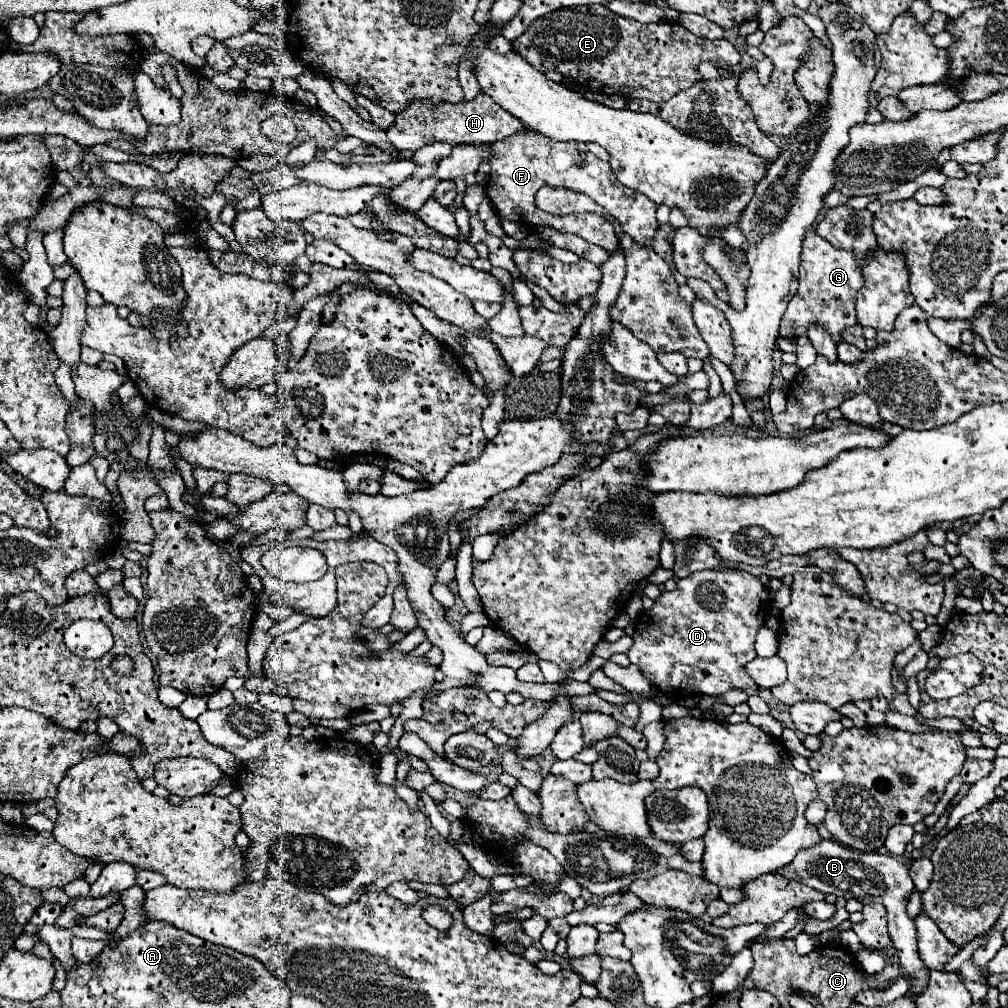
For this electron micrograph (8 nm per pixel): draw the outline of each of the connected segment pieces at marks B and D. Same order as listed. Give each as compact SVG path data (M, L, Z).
M820 840L818 844L804 848L796 854L796 858L786 864L784 868L776 870L778 876L796 880L804 886L810 886L814 890L820 890L824 894L836 894L840 898L864 898L864 900L874 900L880 902L888 908L888 922L890 922L890 938L896 948L898 964L902 972L910 978L910 992L920 994L928 986L928 968L924 968L924 962L920 960L916 952L916 926L914 920L908 918L906 914L906 904L908 898L914 890L912 878L910 878L910 866L912 862L920 860L924 856L924 848L912 852L910 862L902 862L900 858L888 856L888 854L878 854L878 852L858 852L848 846L842 846L836 840Z
M702 570L678 580L676 590L662 592L652 610L636 618L634 644L628 658L650 684L672 700L692 696L722 696L738 688L748 696L758 692L744 666L756 658L754 640L770 612L770 594L760 578L746 572Z

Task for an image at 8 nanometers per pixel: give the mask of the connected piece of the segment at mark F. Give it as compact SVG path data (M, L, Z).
M518 132L502 142L492 144L494 158L492 158L492 172L486 182L486 194L492 200L500 218L518 222L524 226L550 226L558 232L576 234L582 240L596 244L608 252L616 248L616 236L610 222L596 214L570 214L570 216L552 216L536 208L534 196L542 186L554 188L568 188L574 192L590 192L590 198L596 200L614 220L620 224L622 232L628 234L636 244L650 248L656 234L656 204L640 194L632 192L630 188L622 186L610 164L602 162L594 154L588 152L584 142L558 142L548 136L536 132Z

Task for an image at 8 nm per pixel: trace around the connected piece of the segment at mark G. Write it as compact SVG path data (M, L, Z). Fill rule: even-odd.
M808 232L804 238L802 256L800 256L800 288L796 296L788 302L788 308L782 316L780 336L800 338L808 332L808 326L816 322L824 326L824 330L832 336L834 342L842 342L840 332L856 324L854 300L862 284L864 280L862 280L862 272L860 272L860 264L856 256L852 256L846 250L832 248L832 244L828 244L814 232Z

